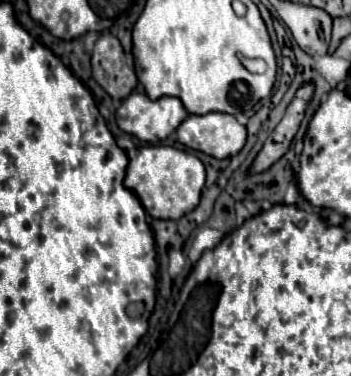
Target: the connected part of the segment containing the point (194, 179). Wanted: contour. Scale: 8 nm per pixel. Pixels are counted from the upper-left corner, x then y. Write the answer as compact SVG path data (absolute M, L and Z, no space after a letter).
M134 147L128 151L128 159L124 185L138 195L152 217L180 219L198 205L206 181L206 171L198 157L174 147Z

